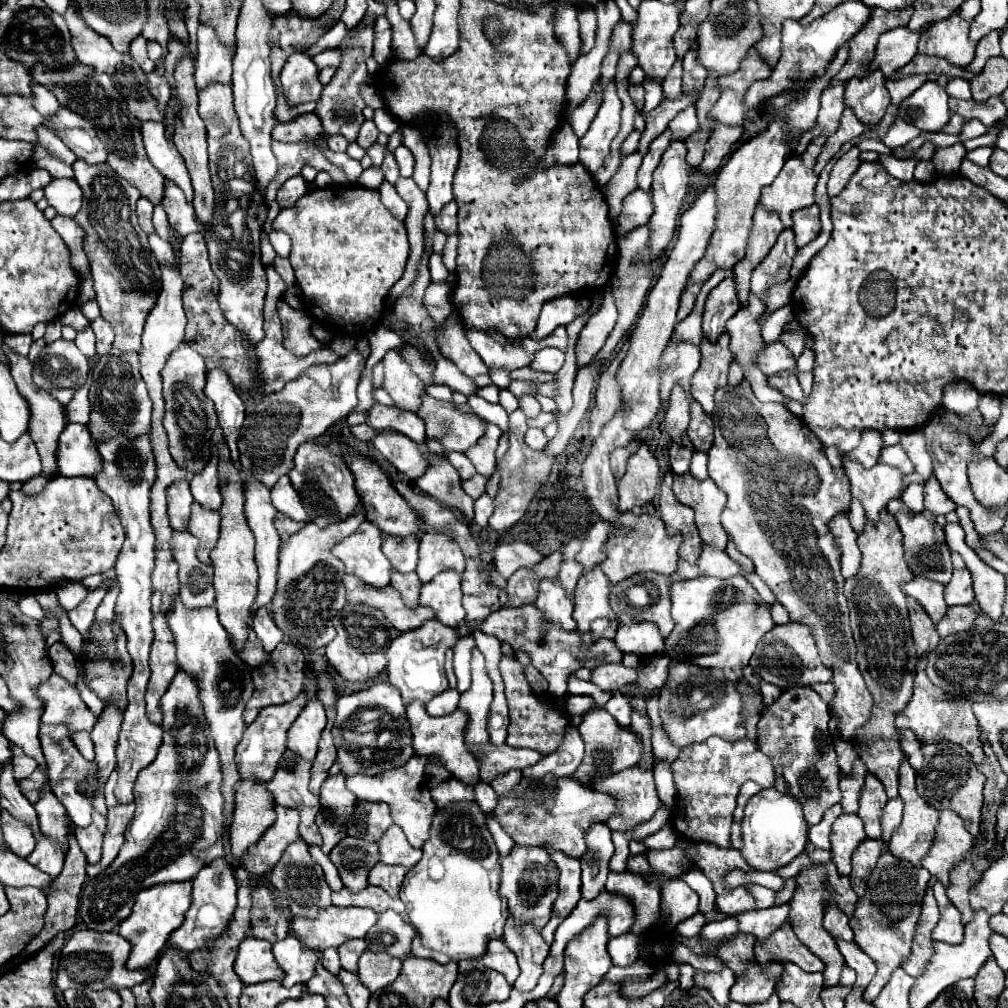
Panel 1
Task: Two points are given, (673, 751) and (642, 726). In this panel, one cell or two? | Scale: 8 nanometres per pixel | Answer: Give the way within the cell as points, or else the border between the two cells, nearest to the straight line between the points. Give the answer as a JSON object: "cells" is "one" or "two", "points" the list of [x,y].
{"cells":"two","points":[[650,752],[652,749],[651,738],[653,735],[652,727],[654,722]]}

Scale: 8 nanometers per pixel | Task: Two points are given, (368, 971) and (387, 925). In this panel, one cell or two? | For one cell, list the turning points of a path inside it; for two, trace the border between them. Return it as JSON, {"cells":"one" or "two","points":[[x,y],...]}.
{"cells":"two","points":[[368,950],[374,951],[375,953],[385,952],[387,955],[390,955],[391,957],[402,960]]}

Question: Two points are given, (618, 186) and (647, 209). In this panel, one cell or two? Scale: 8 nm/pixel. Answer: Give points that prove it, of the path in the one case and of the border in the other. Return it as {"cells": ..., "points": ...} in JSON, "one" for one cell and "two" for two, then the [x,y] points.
{"cells":"two","points":[[615,223],[618,221],[618,216],[621,214],[623,199],[625,199],[625,197],[627,197],[629,193],[632,193],[636,188],[638,188]]}

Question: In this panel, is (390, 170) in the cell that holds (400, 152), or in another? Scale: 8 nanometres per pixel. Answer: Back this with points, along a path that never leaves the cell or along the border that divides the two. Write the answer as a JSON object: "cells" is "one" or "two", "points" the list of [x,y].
{"cells":"two","points":[[393,152],[394,158],[396,159],[397,165],[400,169],[400,176]]}

